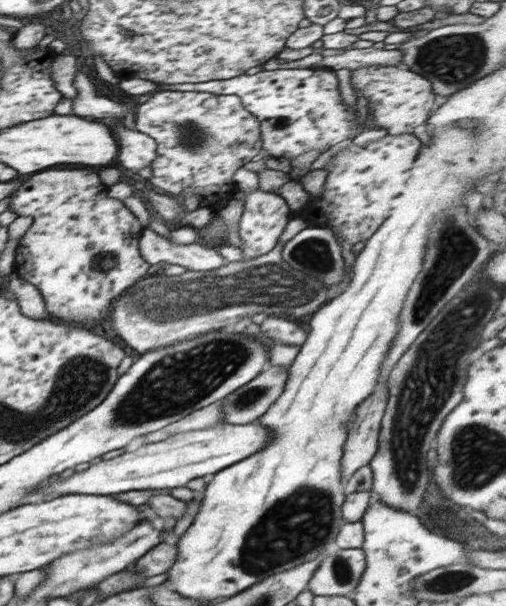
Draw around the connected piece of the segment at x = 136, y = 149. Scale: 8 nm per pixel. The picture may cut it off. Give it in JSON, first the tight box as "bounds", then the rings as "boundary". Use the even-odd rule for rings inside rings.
{"bounds":[113,124,158,173],"boundary":[[[113,124],[113,132],[121,146],[121,150],[119,150],[121,166],[136,173],[147,166],[152,166],[152,162],[158,155],[154,138],[138,130],[127,129],[123,124]]]}

